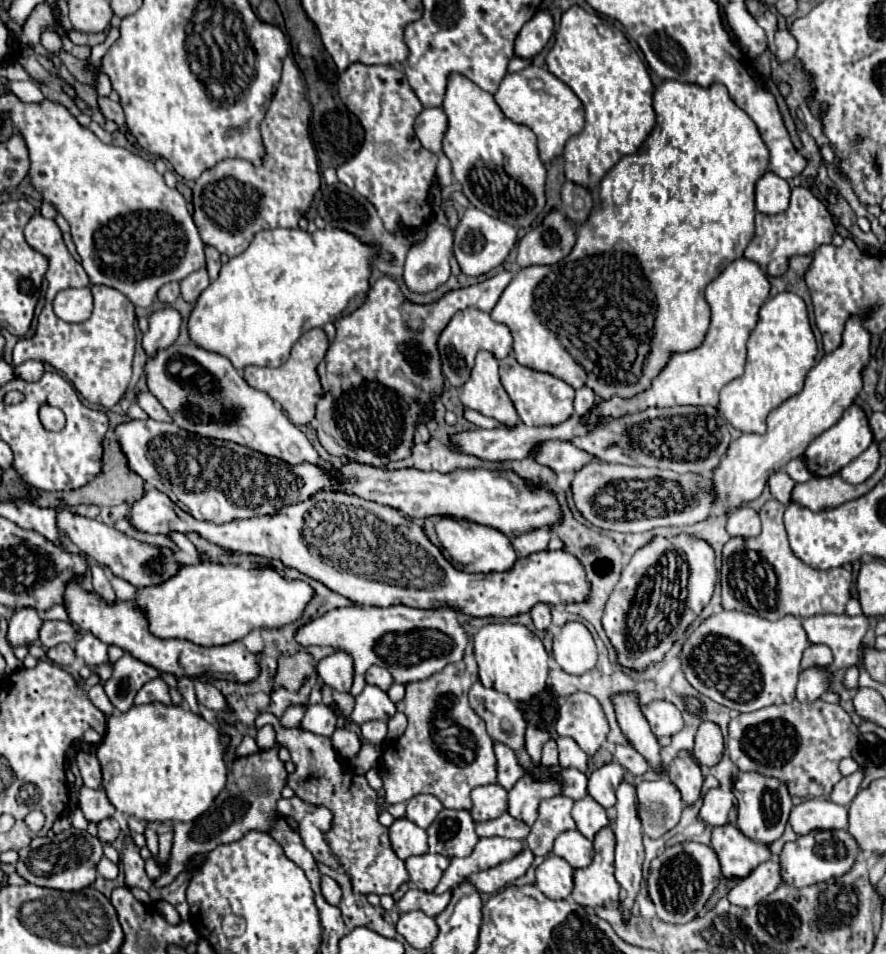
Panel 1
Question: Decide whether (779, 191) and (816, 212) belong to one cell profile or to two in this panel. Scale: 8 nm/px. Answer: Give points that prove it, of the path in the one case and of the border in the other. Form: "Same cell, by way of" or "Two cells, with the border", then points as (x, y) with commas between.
Two cells, with the border (757, 213), (776, 215), (785, 212), (787, 210), (787, 207), (789, 206), (789, 199), (791, 198), (792, 188)

